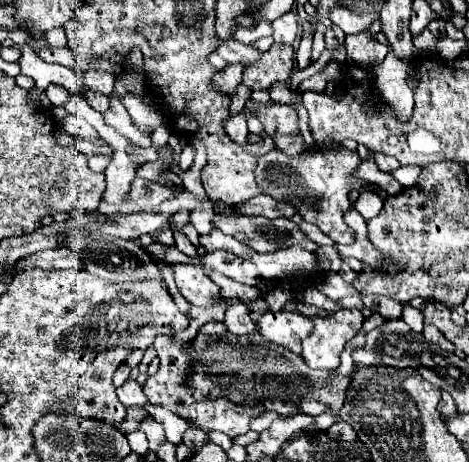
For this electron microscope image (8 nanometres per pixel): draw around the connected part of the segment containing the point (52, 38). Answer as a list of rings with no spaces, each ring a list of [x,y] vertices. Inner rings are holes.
[[[54,28],[54,30],[48,30],[46,32],[46,40],[50,46],[66,46],[66,32],[64,28]]]

